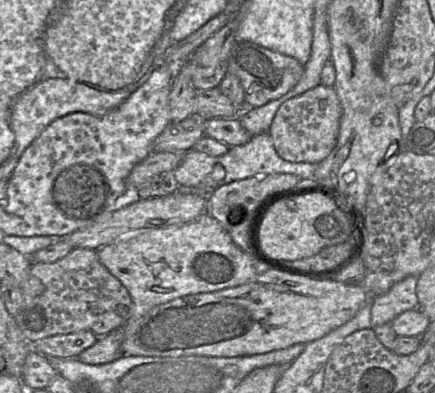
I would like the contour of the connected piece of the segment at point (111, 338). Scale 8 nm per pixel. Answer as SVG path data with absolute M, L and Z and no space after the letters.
M126 323L111 331L103 337L98 337L94 345L87 348L77 356L77 358L86 364L99 365L110 363L121 355L121 344L125 335Z

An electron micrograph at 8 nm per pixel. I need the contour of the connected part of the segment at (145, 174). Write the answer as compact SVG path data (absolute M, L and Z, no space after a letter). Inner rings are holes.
M151 152L139 161L127 177L127 186L139 187L163 172L174 171L180 164L183 153Z

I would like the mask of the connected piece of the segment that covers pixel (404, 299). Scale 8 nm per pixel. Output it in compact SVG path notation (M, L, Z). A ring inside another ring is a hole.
M408 276L395 283L387 293L373 297L370 328L391 323L404 311L417 309L416 285L417 277Z

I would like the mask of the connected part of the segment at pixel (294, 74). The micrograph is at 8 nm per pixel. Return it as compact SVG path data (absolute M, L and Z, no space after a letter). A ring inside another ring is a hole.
M235 42L228 61L228 72L237 76L244 90L245 105L257 108L288 93L300 80L304 65L293 57L252 42Z

